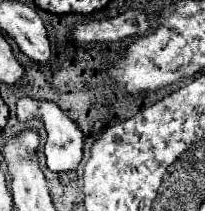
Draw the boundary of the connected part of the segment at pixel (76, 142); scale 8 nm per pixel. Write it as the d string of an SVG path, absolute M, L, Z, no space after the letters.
M24 97L18 101L16 113L18 113L20 121L26 121L30 117L40 117L44 121L44 127L48 133L48 143L50 143L50 145L44 145L44 155L46 155L46 165L50 171L66 173L66 171L74 171L80 165L82 155L84 155L84 133L56 103L36 101L36 99Z

